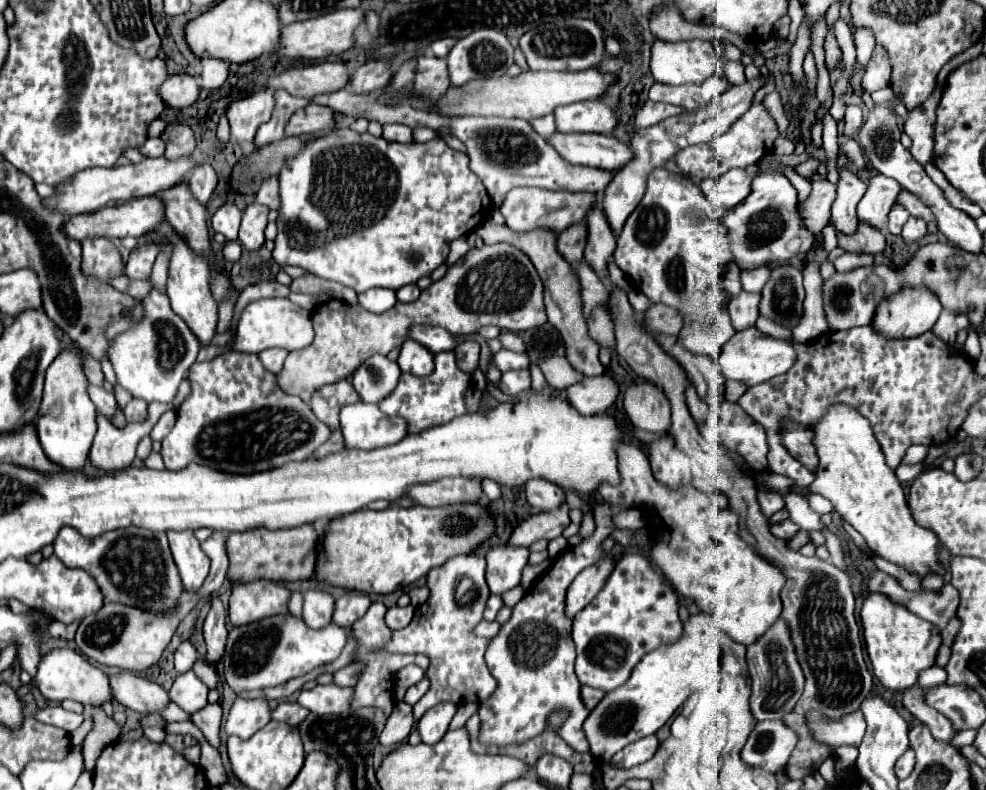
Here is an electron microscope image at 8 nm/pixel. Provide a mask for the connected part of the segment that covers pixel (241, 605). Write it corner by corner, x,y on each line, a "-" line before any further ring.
251,581
233,583
229,597
229,621
233,627
241,627
263,617
275,617
289,613
287,601
291,591
283,583
275,581

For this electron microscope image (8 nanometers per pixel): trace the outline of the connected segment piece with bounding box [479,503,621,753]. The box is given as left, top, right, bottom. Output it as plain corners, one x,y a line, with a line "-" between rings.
607,503
596,505
593,509
594,521
597,523
595,533
581,545
567,549
547,569
547,573
533,583
523,599
513,607
511,619
501,625
499,633
491,639
485,661
497,681
497,689
489,701
483,701
479,707
479,743
497,747
525,743
545,731
551,713
567,711
567,719
561,723
559,735
575,751
589,751
589,743
583,733
583,721
589,717
589,709
583,705
581,683
573,667
575,645
571,639
571,619
565,615
565,593
579,571
607,555
599,549
599,545
613,531
611,517
619,511
621,507
611,507

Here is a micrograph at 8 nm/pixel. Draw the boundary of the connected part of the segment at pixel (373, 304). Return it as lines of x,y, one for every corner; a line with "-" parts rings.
369,289
365,293
359,293
359,305
371,313
389,311
395,303
397,299
393,289

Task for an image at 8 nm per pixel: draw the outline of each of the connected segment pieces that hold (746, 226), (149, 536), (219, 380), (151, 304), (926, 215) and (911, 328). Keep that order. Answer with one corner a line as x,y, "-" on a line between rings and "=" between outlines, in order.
779,173
757,175
753,179
751,193
725,213
723,225
731,239
733,263
743,271
767,263
785,265
793,257
807,253
813,245
813,235
805,229
797,213
797,191
789,179
=
63,527
57,533
53,547
55,555
67,567
87,571
111,603
121,603
151,613
167,613
179,605
183,585
163,531
127,527
87,539
77,529
=
221,353
219,357
195,363
191,367
189,381
193,385
193,393
183,401
177,409
177,423
173,431
163,439
163,461
171,471
181,471
189,463
207,465
211,469
221,469
227,473
257,473
267,471
287,461
303,461
309,459
319,445
323,445
331,437
329,425
319,421
309,403
301,401
297,395
285,393
277,385
277,375
267,371
257,355
249,353
=
153,289
151,295
143,299
143,305
145,317
141,325
135,325
129,333
123,333
113,341
109,361
117,373
119,385
123,385
133,397
145,399
147,403
169,403
175,399
185,373
195,363
201,345
187,323
173,313
167,295
=
901,191
901,197
897,197
897,203
905,205
905,209
907,209
913,217
923,219
925,223
935,221
933,211
931,211
927,205
923,205
923,203
919,201
919,197
915,197
915,195
913,195
913,193
909,193
909,191
=
915,287
915,289
901,289
899,293
895,293
893,297
887,297
885,301
881,301
881,305
875,309
871,327
885,337
893,337
893,339
905,339
905,337
917,337
925,331
931,331
939,313
941,313
941,303
935,297
935,293
931,293
925,287

